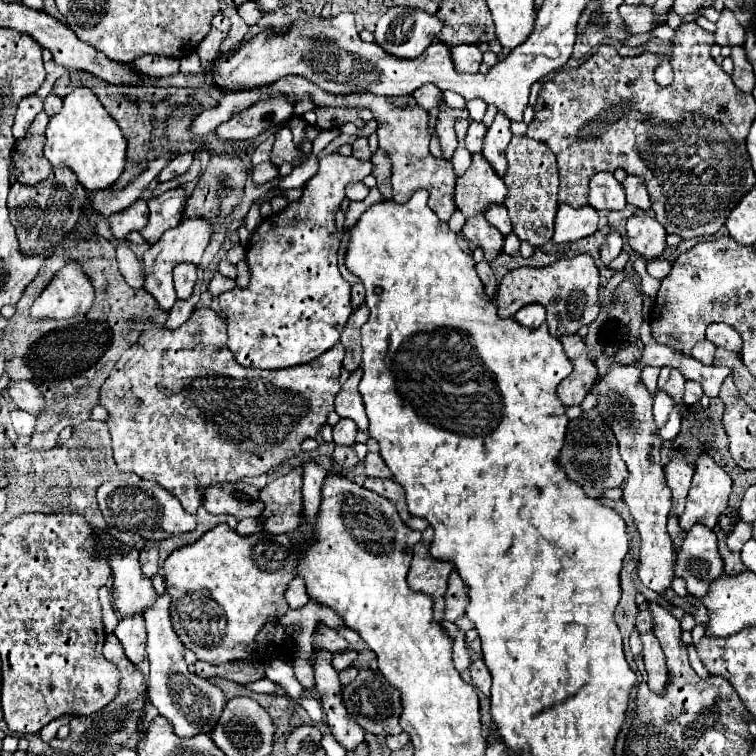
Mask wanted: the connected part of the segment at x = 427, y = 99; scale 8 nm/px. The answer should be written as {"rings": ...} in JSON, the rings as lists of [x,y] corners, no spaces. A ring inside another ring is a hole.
{"rings":[[[426,84],[426,86],[422,86],[422,88],[418,88],[418,90],[414,90],[414,98],[416,98],[416,102],[418,102],[418,106],[420,108],[424,108],[424,110],[430,110],[430,108],[434,108],[434,106],[438,106],[438,100],[440,100],[440,88],[434,88],[434,84]]]}

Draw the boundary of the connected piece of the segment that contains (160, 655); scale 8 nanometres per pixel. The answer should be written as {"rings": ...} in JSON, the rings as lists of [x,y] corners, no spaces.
{"rings":[[[158,594],[158,600],[144,612],[146,620],[146,632],[148,632],[148,660],[150,660],[150,674],[148,674],[148,698],[158,708],[158,712],[168,718],[174,726],[174,732],[182,738],[192,738],[202,732],[210,732],[214,724],[220,718],[220,712],[226,704],[224,692],[210,684],[206,678],[200,678],[196,674],[184,672],[178,668],[178,652],[182,652],[182,642],[174,634],[174,628],[170,624],[170,596]]]}

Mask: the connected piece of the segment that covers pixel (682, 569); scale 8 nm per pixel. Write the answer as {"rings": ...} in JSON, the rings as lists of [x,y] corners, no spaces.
{"rings":[[[694,524],[682,540],[682,546],[676,550],[674,574],[686,582],[688,594],[702,598],[708,592],[708,586],[724,570],[724,562],[716,548],[714,530]]]}

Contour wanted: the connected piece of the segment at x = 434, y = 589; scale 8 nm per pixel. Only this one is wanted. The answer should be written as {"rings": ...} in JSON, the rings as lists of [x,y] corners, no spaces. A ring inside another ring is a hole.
{"rings":[[[428,526],[422,532],[422,540],[414,546],[414,558],[408,572],[408,586],[432,598],[434,620],[440,622],[444,618],[444,592],[452,564],[444,560],[434,560],[430,556],[430,542],[432,542],[432,528]]]}

